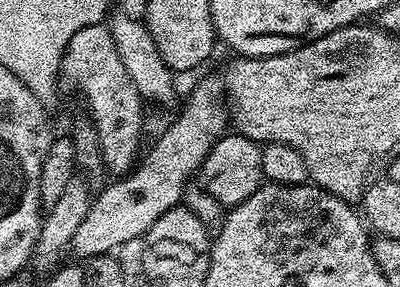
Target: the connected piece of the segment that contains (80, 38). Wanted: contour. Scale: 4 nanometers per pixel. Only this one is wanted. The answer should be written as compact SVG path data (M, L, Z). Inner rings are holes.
M107 23L82 26L82 30L70 38L60 63L60 74L65 81L70 80L74 87L80 88L88 103L87 111L96 123L105 169L116 178L133 171L142 152L140 139L144 136L146 104L138 94L138 86L130 82L130 74L126 74L118 59L118 50L114 47L114 38Z

